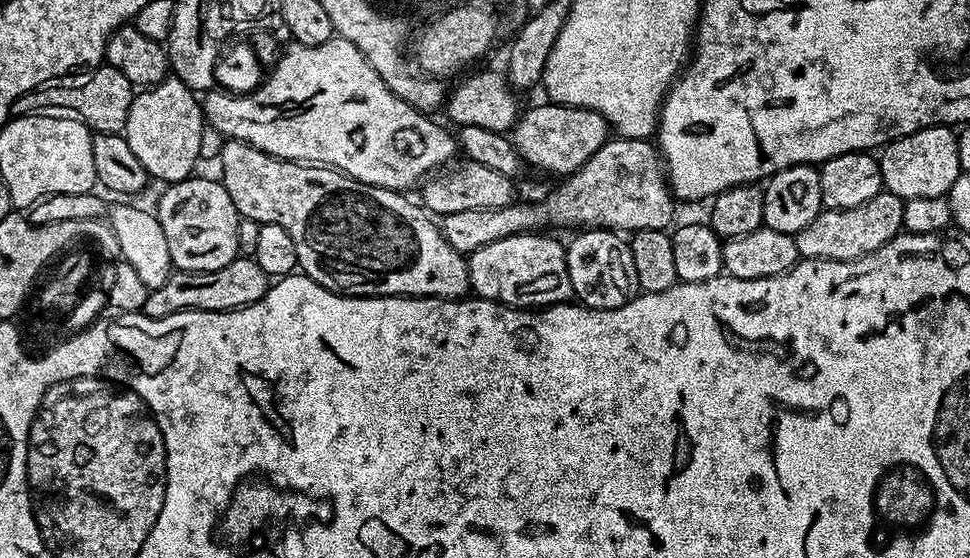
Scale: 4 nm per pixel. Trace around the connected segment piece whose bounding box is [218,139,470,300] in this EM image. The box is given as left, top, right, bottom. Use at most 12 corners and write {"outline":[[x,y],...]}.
{"outline":[[225,139],[245,220],[342,296],[470,292],[419,203]]}

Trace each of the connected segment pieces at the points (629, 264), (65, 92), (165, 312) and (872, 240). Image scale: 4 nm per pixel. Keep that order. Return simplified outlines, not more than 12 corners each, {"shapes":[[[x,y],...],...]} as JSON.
{"shapes":[[[603,228],[566,244],[575,299],[617,308],[640,292],[629,241]],[[100,66],[73,88],[22,94],[12,116],[70,116],[123,133],[134,86]],[[254,258],[222,270],[173,271],[151,289],[150,318],[233,312],[258,302],[270,277]],[[904,201],[824,208],[795,235],[806,260],[857,260],[901,235]]]}

